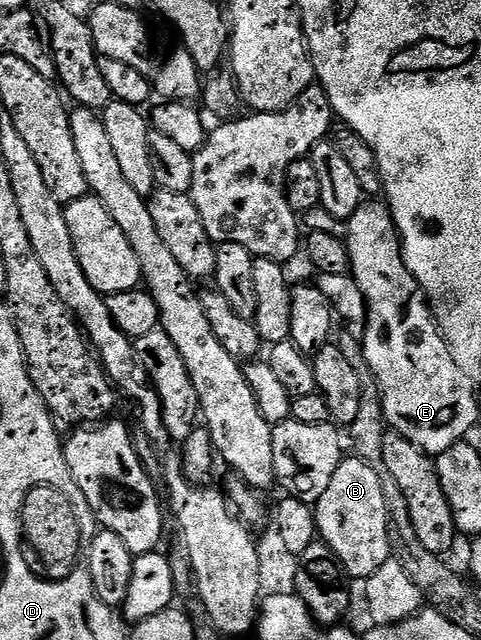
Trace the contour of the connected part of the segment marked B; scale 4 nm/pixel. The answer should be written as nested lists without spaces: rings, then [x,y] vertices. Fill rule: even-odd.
[[[346,456],[339,463],[327,491],[315,502],[315,512],[320,540],[333,548],[346,574],[350,578],[368,579],[391,557],[395,537],[391,532],[390,498],[385,495],[382,474],[377,474],[364,456],[356,456]]]

